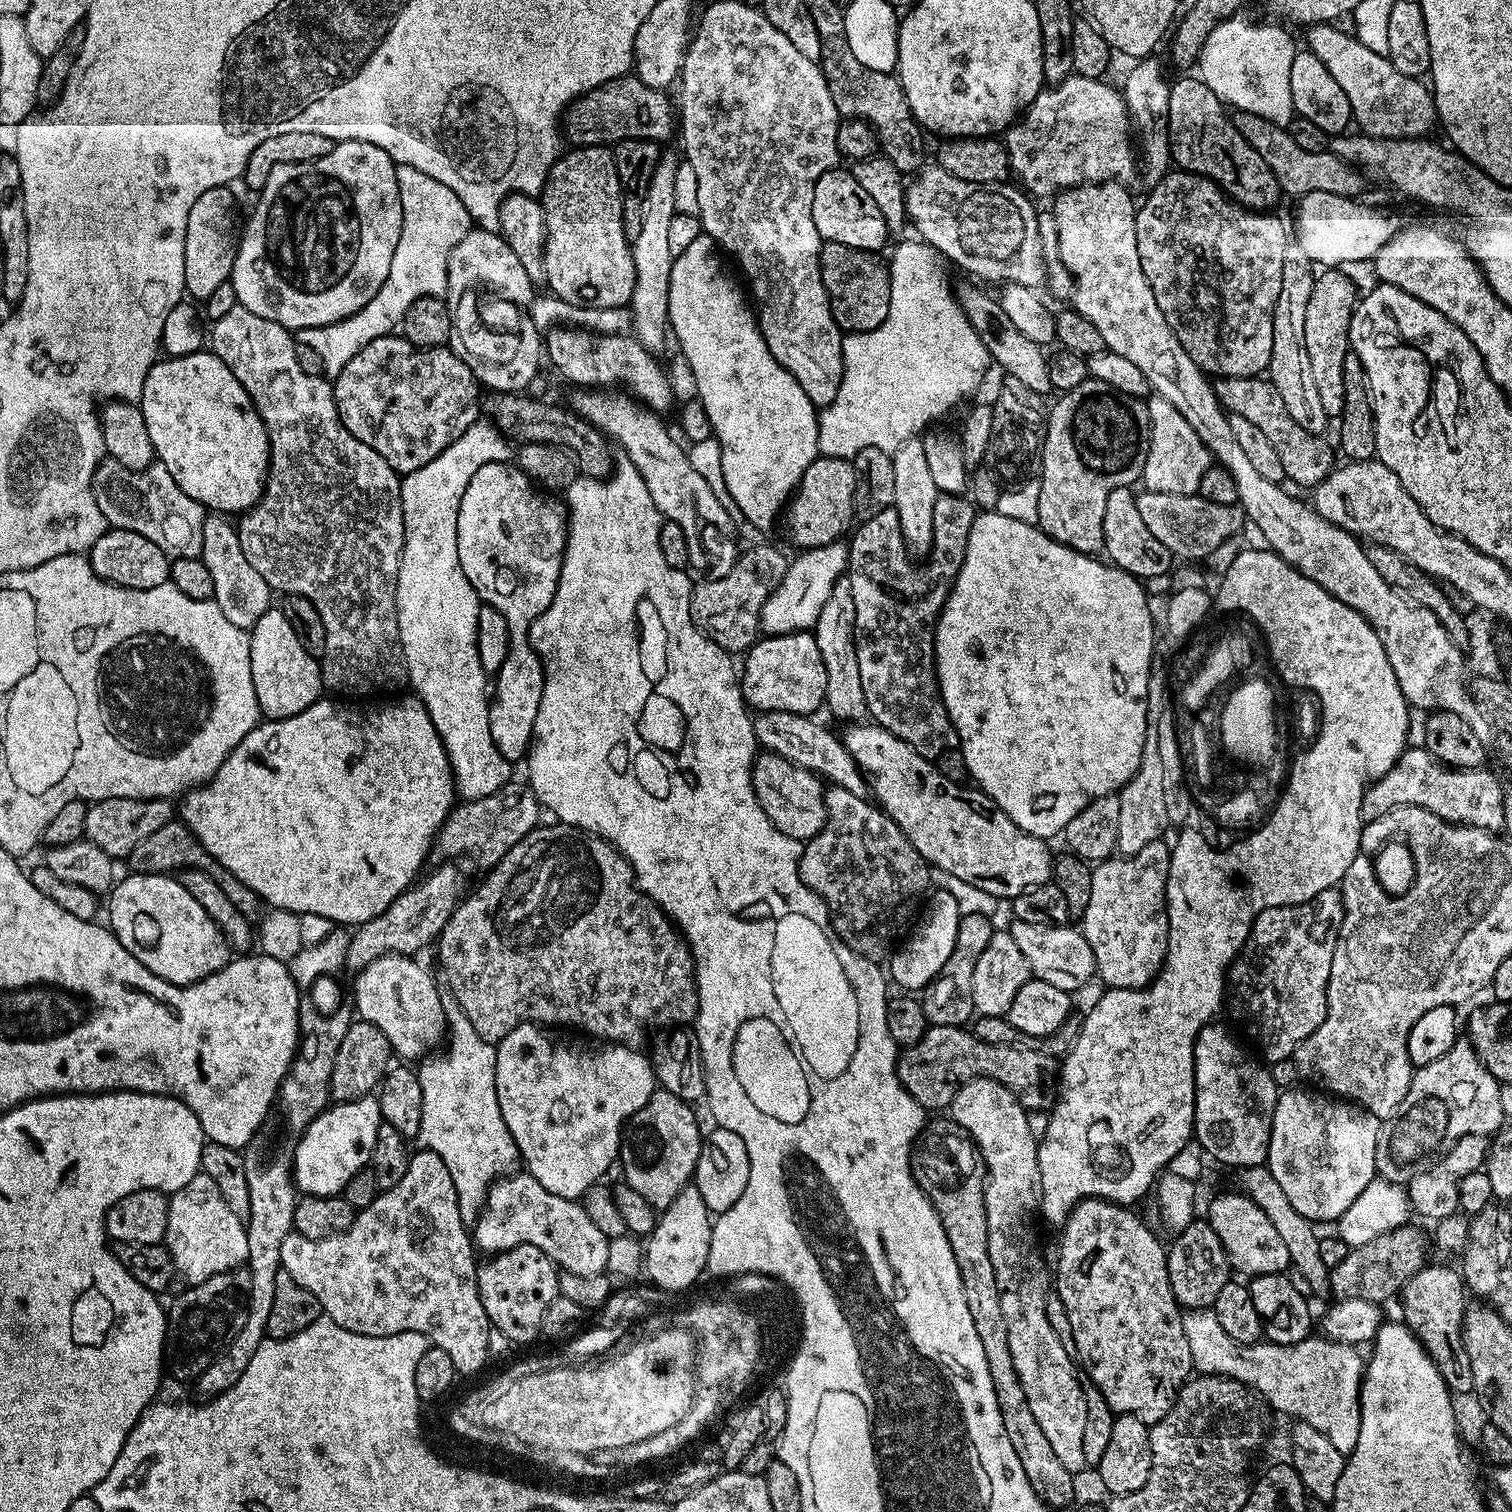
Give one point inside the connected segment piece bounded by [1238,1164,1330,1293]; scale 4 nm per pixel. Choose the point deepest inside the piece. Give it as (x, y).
(1301, 1241)

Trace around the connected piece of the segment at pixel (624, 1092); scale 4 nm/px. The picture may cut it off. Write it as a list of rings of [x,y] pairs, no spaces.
[[[536,1022],[519,1024],[514,1030],[510,1030],[510,1034],[506,1034],[506,1038],[502,1038],[496,1045],[496,1093],[498,1094],[498,1106],[502,1110],[502,1118],[506,1122],[506,1126],[510,1130],[510,1134],[516,1143],[516,1149],[520,1151],[520,1159],[523,1167],[529,1176],[532,1176],[538,1182],[542,1182],[542,1186],[546,1186],[546,1190],[550,1190],[550,1194],[558,1194],[567,1200],[579,1201],[587,1188],[592,1187],[601,1179],[600,1175],[607,1170],[608,1167],[617,1163],[620,1155],[620,1137],[633,1114],[638,1110],[642,1110],[642,1106],[646,1106],[646,1102],[658,1091],[658,1081],[656,1078],[656,1070],[651,1059],[648,1060],[643,1056],[643,1051],[627,1048],[624,1044],[615,1042],[588,1042],[592,1044],[579,1044],[576,1040],[555,1040],[551,1036],[547,1027],[541,1026]]]

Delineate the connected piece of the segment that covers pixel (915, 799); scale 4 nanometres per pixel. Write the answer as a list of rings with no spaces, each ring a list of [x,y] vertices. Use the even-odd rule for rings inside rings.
[[[856,722],[845,728],[848,729],[842,732],[844,745],[865,776],[870,778],[870,792],[875,803],[900,827],[902,834],[906,834],[914,850],[918,850],[929,866],[936,867],[937,864],[946,875],[988,896],[1005,898],[1017,896],[1052,880],[1054,852],[1044,845],[1047,843],[1041,837],[1019,828],[985,792],[948,781],[929,757],[918,754],[909,744],[902,742],[902,738],[890,734],[875,722]]]

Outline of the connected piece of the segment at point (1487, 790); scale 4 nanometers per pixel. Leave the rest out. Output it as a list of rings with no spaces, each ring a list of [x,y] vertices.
[[[1408,746],[1381,780],[1376,780],[1364,789],[1360,819],[1364,822],[1377,820],[1390,810],[1413,804],[1438,814],[1438,818],[1449,820],[1451,824],[1465,824],[1471,828],[1485,828],[1487,832],[1499,833],[1504,827],[1505,791],[1505,785],[1500,785],[1499,778],[1488,766],[1449,770],[1431,756],[1427,748]]]

